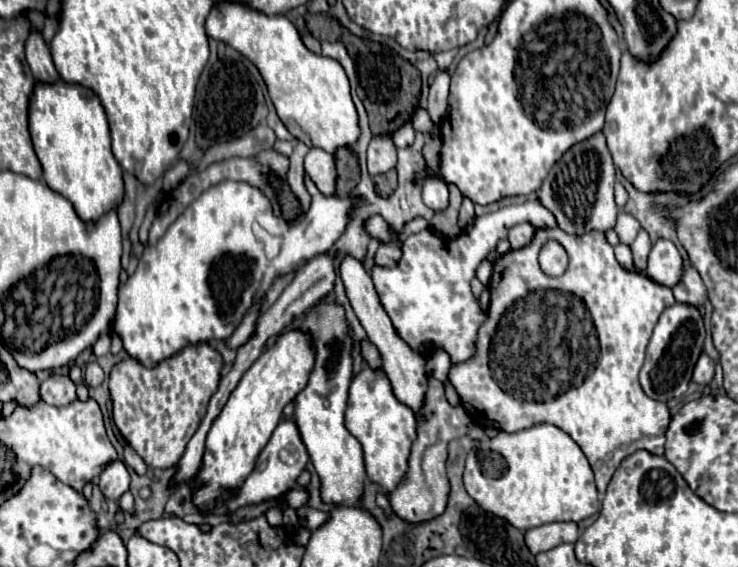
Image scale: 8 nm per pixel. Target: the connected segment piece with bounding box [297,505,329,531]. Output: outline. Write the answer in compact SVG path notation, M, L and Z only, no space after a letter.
M309 505L297 509L297 515L299 515L301 519L305 519L305 527L309 527L311 531L317 529L317 527L321 527L321 525L327 521L327 517L329 517L325 511L313 509L313 507L309 507Z

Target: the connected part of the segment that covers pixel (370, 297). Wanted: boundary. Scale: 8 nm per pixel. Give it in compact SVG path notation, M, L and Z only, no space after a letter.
M345 257L343 263L341 263L341 279L345 283L351 307L355 311L355 315L359 317L361 325L365 327L369 341L379 349L379 355L383 359L383 369L389 375L389 381L391 381L393 391L395 391L395 397L401 403L405 403L407 407L411 407L413 411L417 411L421 407L421 397L425 397L425 381L427 381L423 357L417 351L413 351L397 335L397 331L395 331L389 315L385 313L385 309L383 309L383 305L379 301L379 295L375 291L373 279L371 279L371 273L367 273L365 267L359 261L355 261L353 257Z

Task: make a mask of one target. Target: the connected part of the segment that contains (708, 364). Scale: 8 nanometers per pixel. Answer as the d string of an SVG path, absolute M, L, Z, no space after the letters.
M703 353L695 365L695 371L693 371L693 381L699 383L699 385L709 385L715 377L715 363Z

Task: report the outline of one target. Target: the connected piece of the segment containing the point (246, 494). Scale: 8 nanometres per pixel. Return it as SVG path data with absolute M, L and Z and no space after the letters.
M283 419L277 425L277 429L273 431L273 435L271 435L269 443L265 445L265 449L259 453L255 469L245 479L245 483L239 489L239 493L233 495L233 497L226 498L226 507L229 511L237 511L239 507L261 503L261 501L267 501L267 499L275 499L275 497L295 489L297 487L297 477L305 469L307 461L309 461L309 455L307 455L307 449L303 445L299 433L297 433L295 421L293 419L289 419L289 421Z

